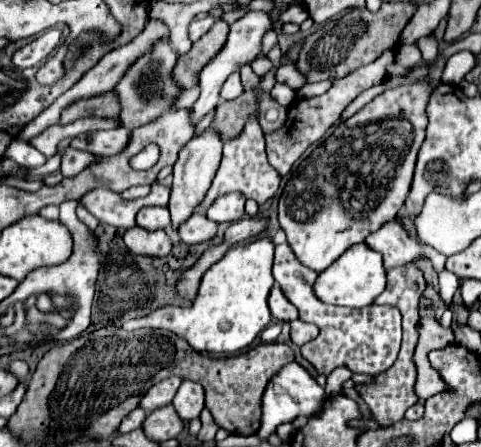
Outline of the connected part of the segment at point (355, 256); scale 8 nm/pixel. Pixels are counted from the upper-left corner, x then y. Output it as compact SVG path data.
M360 243L346 249L342 253L342 259L338 259L338 263L332 263L326 271L318 275L314 291L316 297L322 299L324 303L344 307L366 307L374 303L374 299L384 291L384 287L386 287L386 269L382 265L382 255L370 249L366 243Z

